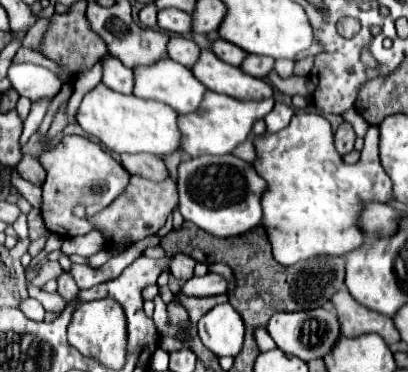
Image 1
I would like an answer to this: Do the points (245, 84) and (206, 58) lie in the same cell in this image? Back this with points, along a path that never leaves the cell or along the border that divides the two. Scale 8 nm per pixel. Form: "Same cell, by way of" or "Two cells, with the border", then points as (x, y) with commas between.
Same cell, by way of (216, 68)

